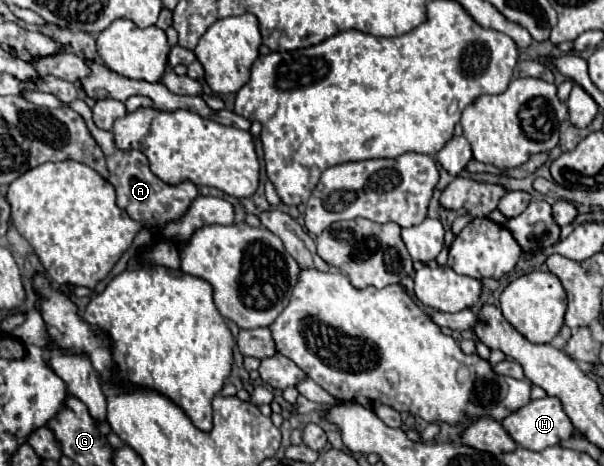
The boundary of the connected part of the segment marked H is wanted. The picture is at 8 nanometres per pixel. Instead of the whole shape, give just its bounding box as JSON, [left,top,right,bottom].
[503,398,575,450]

